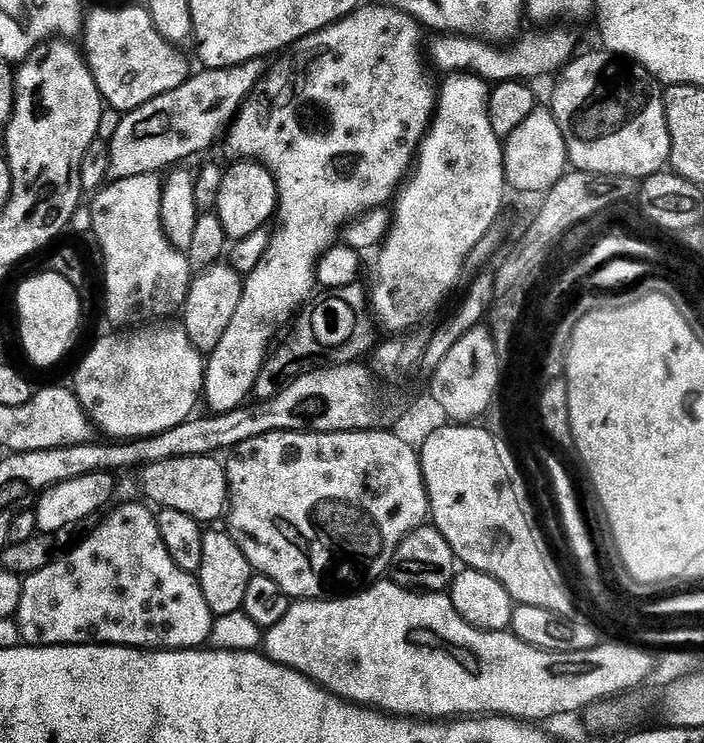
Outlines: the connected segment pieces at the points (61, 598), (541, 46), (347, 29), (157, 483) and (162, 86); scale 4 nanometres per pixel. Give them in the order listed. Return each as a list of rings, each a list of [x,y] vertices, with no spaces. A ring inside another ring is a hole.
[[[118,504],[107,513],[109,516],[93,532],[91,529],[85,535],[76,547],[71,548],[69,552],[57,555],[50,562],[50,566],[23,577],[22,602],[18,602],[18,610],[14,619],[20,632],[20,639],[25,645],[38,648],[59,648],[62,644],[123,644],[125,648],[145,650],[183,650],[185,648],[199,649],[209,643],[214,617],[210,606],[206,606],[206,598],[202,598],[199,579],[193,573],[182,570],[174,562],[174,558],[170,558],[170,550],[166,550],[162,542],[162,534],[158,534],[158,522],[151,507],[148,509],[140,504]]]
[[[544,30],[541,36],[528,36],[525,40],[517,39],[505,52],[499,52],[499,47],[489,46],[485,41],[475,38],[465,38],[455,34],[444,34],[432,44],[432,56],[436,59],[436,64],[443,70],[457,70],[464,72],[475,72],[489,82],[499,82],[502,80],[523,80],[532,82],[535,76],[548,76],[559,73],[573,59],[574,51],[572,52],[572,40],[570,37],[560,33],[560,30]]]
[[[387,2],[368,4],[365,8],[364,5],[358,6],[346,18],[342,18],[333,24],[327,24],[322,30],[302,38],[291,48],[286,48],[279,53],[271,61],[273,64],[270,64],[267,71],[257,81],[252,92],[245,97],[244,103],[239,106],[238,118],[231,121],[226,132],[226,136],[228,134],[228,148],[241,161],[261,164],[274,178],[276,183],[274,225],[276,224],[276,229],[274,227],[271,229],[266,252],[262,254],[261,261],[254,266],[251,274],[244,277],[242,302],[238,302],[238,311],[234,313],[234,319],[230,321],[230,326],[226,326],[226,334],[222,334],[222,342],[218,342],[218,346],[214,346],[214,350],[207,353],[202,400],[205,405],[208,403],[212,407],[209,409],[213,413],[229,412],[241,407],[253,395],[256,379],[270,351],[270,345],[277,339],[276,331],[284,323],[285,327],[317,291],[316,266],[320,263],[320,259],[341,239],[345,225],[351,224],[358,216],[371,211],[373,208],[385,207],[389,203],[387,200],[390,199],[389,201],[391,201],[397,195],[401,185],[405,183],[406,177],[413,167],[414,157],[417,155],[419,146],[424,137],[428,135],[436,111],[436,97],[438,95],[437,85],[435,83],[432,85],[432,80],[428,77],[427,70],[424,69],[424,60],[420,57],[420,32],[422,33],[420,21],[413,16],[408,16],[400,8],[392,8]]]
[[[215,455],[187,456],[146,464],[141,471],[144,473],[140,476],[140,484],[157,509],[182,510],[182,514],[190,514],[190,518],[208,526],[211,520],[219,516],[221,519],[228,507],[228,473],[225,465],[216,460],[219,459]]]
[[[147,7],[140,8],[96,8],[85,15],[82,20],[82,51],[88,68],[92,71],[94,82],[109,109],[117,108],[117,113],[133,112],[138,106],[166,94],[170,90],[178,90],[190,75],[188,60],[181,49],[158,34],[154,22],[150,18]]]

